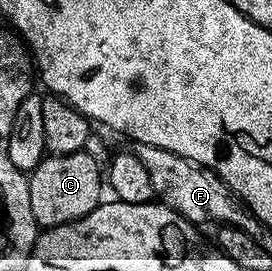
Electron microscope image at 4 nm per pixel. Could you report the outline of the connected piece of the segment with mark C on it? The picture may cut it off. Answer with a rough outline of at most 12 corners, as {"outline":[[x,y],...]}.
{"outline":[[83,150],[29,175],[38,228],[73,223],[102,202],[103,171]]}

